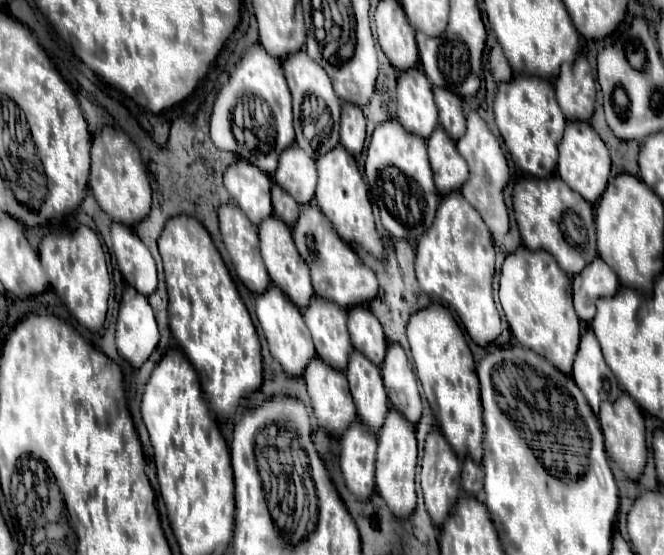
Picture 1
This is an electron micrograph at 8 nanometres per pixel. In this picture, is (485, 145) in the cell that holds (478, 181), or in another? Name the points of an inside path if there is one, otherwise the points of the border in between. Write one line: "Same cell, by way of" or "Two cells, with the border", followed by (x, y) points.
Same cell, by way of (479, 165)

